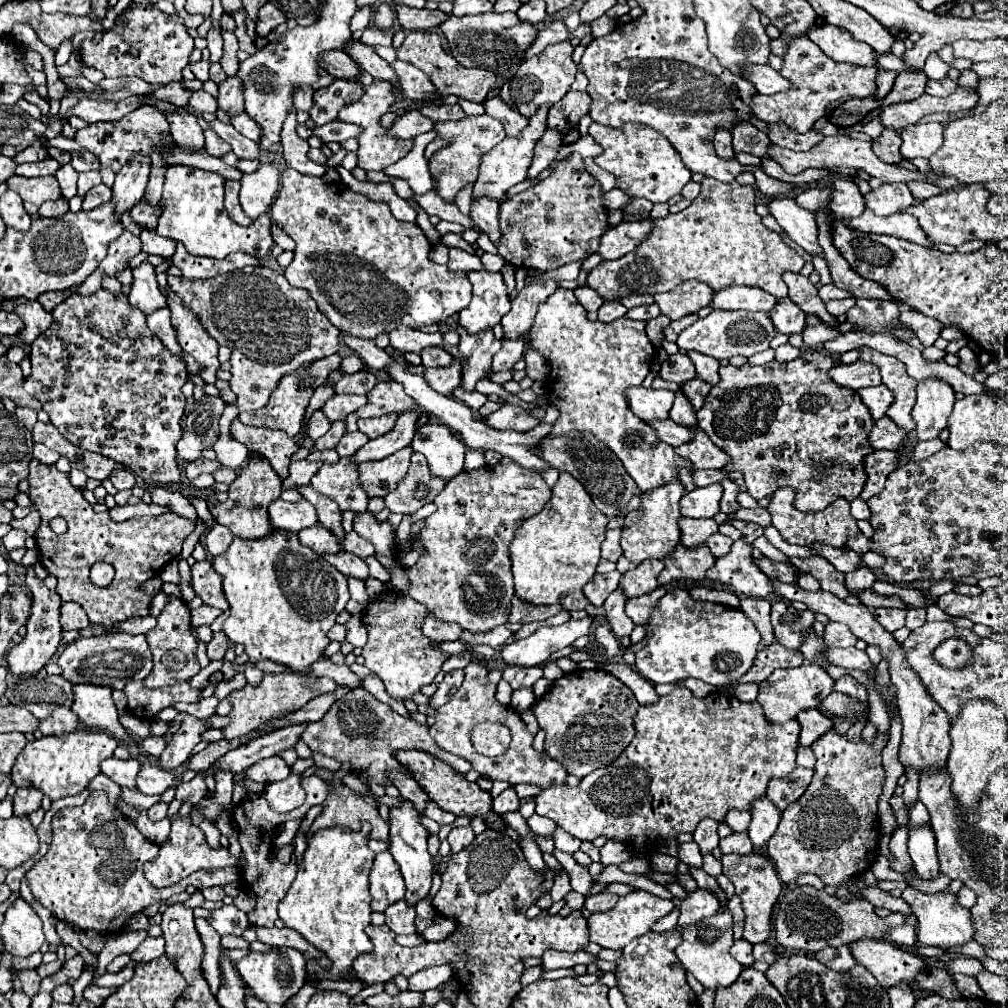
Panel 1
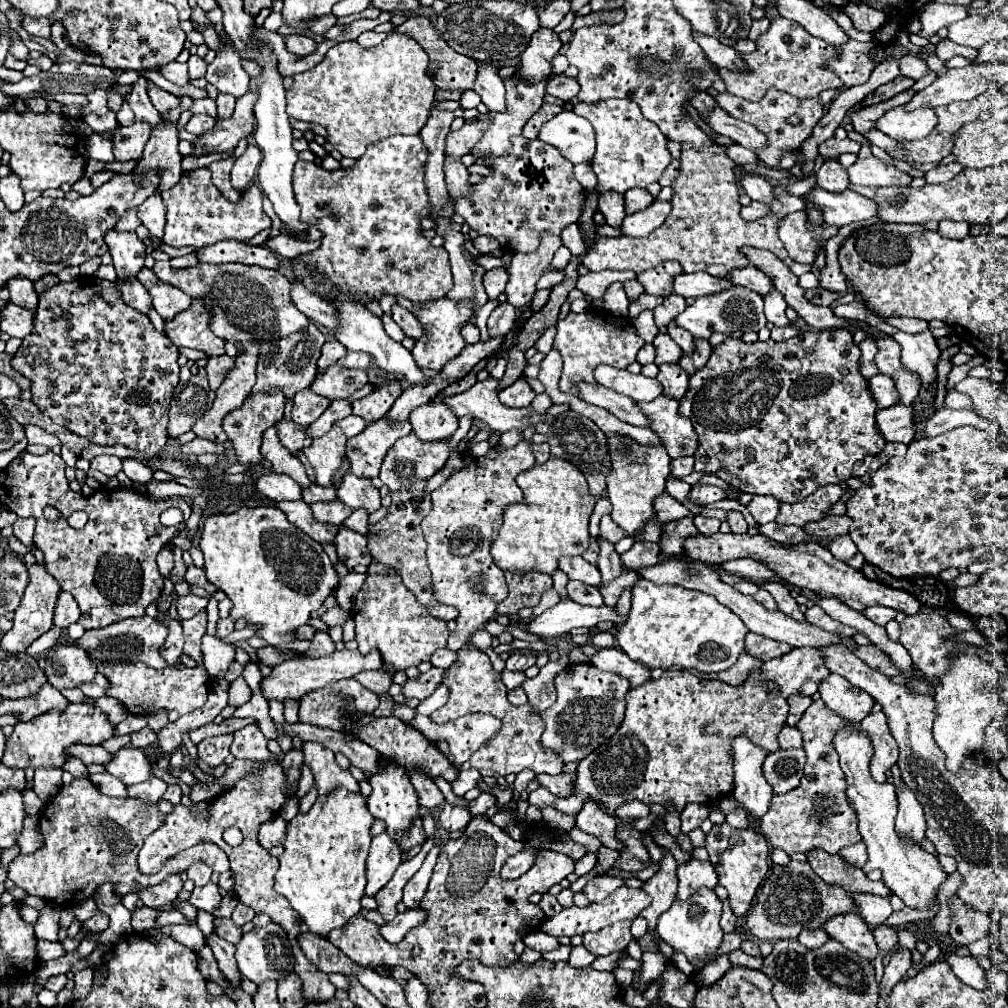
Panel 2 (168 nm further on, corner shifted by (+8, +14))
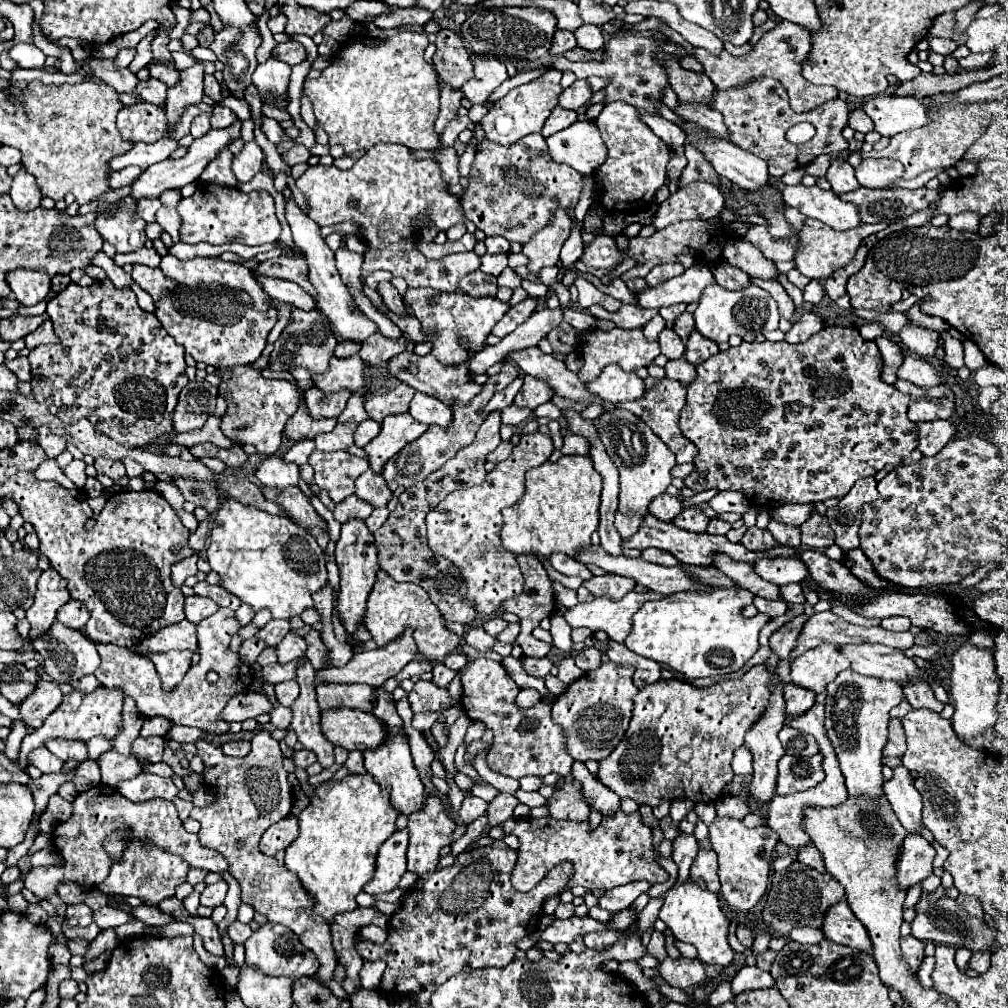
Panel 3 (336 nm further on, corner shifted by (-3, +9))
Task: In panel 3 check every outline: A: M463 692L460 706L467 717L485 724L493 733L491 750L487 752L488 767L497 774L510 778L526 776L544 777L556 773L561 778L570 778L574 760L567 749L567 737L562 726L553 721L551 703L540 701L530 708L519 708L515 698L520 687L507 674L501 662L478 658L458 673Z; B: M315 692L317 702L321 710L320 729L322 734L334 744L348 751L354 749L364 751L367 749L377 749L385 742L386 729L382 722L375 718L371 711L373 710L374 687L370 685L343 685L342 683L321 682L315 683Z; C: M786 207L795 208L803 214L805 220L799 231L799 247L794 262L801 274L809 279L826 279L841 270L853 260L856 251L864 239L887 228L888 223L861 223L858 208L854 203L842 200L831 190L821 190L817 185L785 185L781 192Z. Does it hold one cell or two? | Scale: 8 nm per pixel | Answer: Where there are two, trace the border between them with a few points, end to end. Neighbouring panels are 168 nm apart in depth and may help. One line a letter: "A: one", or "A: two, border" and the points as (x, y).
A: one
B: two, border (321, 711), (345, 706), (370, 712)
C: two, border (805, 218), (819, 219), (836, 230), (849, 229), (860, 223)

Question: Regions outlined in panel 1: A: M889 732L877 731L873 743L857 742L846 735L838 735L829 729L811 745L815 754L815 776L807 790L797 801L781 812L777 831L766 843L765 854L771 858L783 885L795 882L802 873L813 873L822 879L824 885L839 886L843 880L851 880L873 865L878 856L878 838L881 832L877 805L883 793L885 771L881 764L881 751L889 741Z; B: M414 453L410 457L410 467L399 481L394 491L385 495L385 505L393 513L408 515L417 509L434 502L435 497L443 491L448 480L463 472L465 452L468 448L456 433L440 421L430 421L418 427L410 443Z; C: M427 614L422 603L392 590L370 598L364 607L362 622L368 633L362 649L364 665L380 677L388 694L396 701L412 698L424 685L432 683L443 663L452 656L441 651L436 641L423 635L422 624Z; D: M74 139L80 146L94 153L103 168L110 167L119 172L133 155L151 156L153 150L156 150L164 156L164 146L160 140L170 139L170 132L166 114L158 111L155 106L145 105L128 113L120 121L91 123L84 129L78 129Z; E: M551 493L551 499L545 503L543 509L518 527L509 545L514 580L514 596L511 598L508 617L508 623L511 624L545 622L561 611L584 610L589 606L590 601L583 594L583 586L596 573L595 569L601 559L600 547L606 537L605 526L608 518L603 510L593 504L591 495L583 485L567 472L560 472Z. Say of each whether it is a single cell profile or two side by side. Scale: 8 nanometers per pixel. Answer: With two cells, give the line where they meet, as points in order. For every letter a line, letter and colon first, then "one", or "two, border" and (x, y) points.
A: one
B: two, border (414, 452), (419, 452), (426, 459), (432, 474), (442, 476), (447, 480)
C: one
D: one
E: two, border (514, 596), (535, 604), (558, 603), (564, 609)

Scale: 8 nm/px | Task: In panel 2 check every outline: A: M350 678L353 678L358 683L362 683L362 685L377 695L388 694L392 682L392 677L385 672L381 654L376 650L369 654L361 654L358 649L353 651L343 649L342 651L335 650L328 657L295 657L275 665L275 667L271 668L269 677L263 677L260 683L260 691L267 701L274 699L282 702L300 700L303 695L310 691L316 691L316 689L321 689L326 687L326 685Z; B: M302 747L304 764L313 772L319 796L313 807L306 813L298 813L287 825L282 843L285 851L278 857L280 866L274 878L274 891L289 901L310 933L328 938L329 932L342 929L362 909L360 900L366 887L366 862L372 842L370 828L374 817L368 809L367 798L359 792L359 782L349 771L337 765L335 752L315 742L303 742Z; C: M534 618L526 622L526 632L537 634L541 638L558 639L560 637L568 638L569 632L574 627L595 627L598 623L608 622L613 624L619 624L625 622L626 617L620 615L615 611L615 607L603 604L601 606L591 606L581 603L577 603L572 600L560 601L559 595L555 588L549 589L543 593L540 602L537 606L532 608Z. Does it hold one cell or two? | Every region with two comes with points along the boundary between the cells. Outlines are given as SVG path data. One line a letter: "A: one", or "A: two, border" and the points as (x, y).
A: two, border (383, 669), (361, 670), (352, 677)
B: two, border (360, 792), (348, 790), (344, 786), (337, 786), (331, 792), (319, 796)
C: two, border (559, 599), (553, 606), (547, 607), (534, 618)

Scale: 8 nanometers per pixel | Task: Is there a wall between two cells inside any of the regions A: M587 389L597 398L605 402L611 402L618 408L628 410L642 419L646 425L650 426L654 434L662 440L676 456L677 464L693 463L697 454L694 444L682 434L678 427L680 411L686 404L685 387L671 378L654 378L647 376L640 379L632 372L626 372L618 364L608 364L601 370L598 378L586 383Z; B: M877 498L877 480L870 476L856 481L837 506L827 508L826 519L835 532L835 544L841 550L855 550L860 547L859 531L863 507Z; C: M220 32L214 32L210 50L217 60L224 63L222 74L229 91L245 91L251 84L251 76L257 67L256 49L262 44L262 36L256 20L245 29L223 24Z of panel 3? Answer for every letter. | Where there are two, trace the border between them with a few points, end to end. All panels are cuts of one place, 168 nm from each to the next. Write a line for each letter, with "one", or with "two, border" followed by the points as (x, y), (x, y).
A: two, border (644, 379), (644, 392), (638, 399), (618, 401), (615, 404)
B: one
C: one

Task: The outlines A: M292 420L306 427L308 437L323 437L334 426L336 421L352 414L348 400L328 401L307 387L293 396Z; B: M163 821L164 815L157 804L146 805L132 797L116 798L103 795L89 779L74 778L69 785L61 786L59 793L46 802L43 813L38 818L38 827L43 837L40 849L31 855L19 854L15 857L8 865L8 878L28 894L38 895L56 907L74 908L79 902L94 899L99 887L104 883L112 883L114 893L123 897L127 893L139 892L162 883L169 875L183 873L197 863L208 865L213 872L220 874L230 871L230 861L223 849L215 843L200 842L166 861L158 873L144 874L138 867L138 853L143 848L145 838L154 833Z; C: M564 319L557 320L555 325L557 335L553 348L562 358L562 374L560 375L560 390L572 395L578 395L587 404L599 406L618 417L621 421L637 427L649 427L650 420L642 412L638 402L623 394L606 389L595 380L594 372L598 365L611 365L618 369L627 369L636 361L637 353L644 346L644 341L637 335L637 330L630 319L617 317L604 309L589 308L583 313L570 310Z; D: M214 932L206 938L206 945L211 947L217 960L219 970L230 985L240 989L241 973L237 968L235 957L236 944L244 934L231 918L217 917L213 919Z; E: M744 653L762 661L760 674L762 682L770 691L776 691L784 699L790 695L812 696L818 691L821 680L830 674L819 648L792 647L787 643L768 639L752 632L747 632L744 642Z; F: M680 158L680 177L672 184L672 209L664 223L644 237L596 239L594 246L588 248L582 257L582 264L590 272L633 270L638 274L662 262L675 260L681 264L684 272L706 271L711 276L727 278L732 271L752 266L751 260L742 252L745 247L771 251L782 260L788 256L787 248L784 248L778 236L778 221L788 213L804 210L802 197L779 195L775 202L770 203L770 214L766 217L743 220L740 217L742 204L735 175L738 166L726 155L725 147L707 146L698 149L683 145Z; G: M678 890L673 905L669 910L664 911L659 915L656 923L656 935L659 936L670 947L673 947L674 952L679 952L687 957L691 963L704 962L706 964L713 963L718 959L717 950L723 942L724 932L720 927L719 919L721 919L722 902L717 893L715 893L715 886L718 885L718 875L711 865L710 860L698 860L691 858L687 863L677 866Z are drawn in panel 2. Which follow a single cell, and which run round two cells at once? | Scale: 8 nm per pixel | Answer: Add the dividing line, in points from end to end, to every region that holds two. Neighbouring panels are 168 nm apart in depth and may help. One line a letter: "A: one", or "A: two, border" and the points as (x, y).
A: two, border (330, 402), (313, 422), (305, 426)
B: one
C: two, border (598, 384), (593, 385), (587, 381), (582, 381), (576, 387), (577, 394)
D: two, border (213, 932), (224, 939), (235, 945)
E: two, border (793, 648), (780, 656), (762, 662)
F: one
G: two, border (713, 890), (701, 887), (684, 900), (676, 900)

